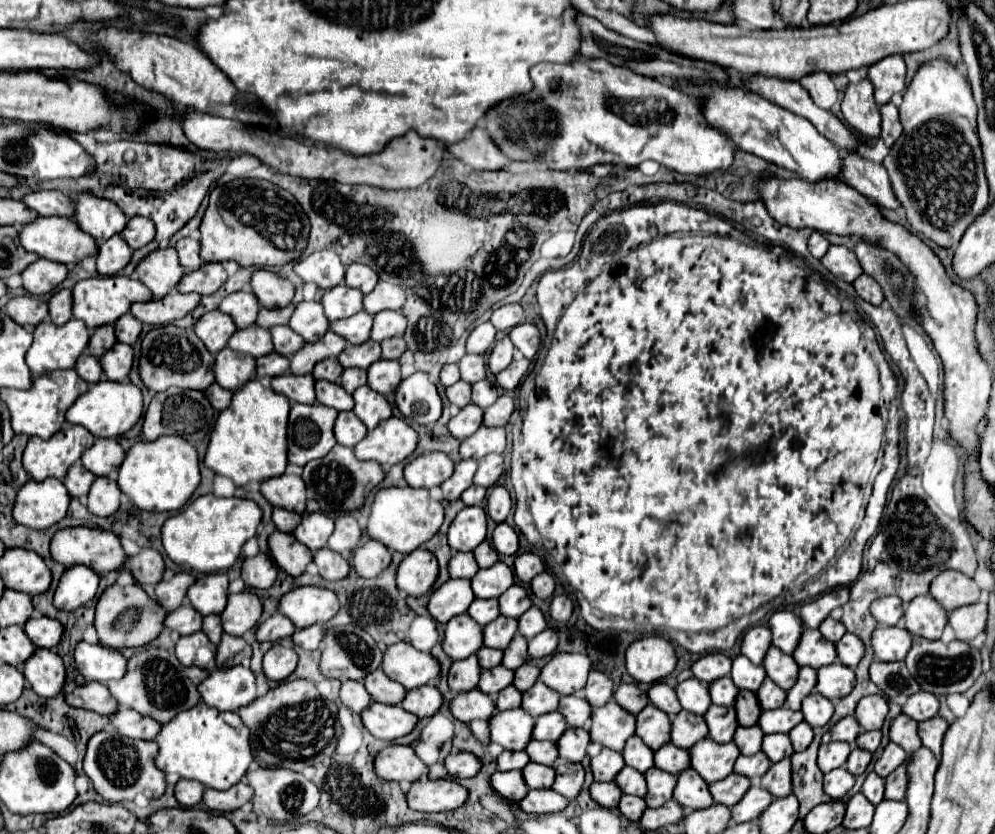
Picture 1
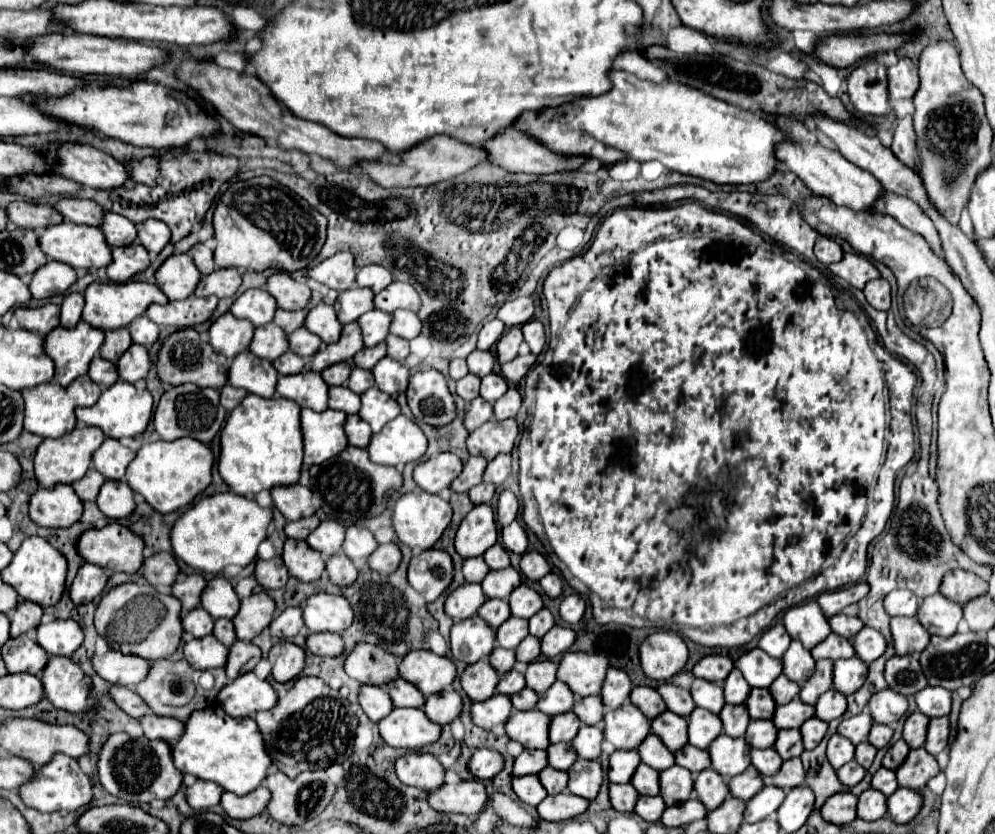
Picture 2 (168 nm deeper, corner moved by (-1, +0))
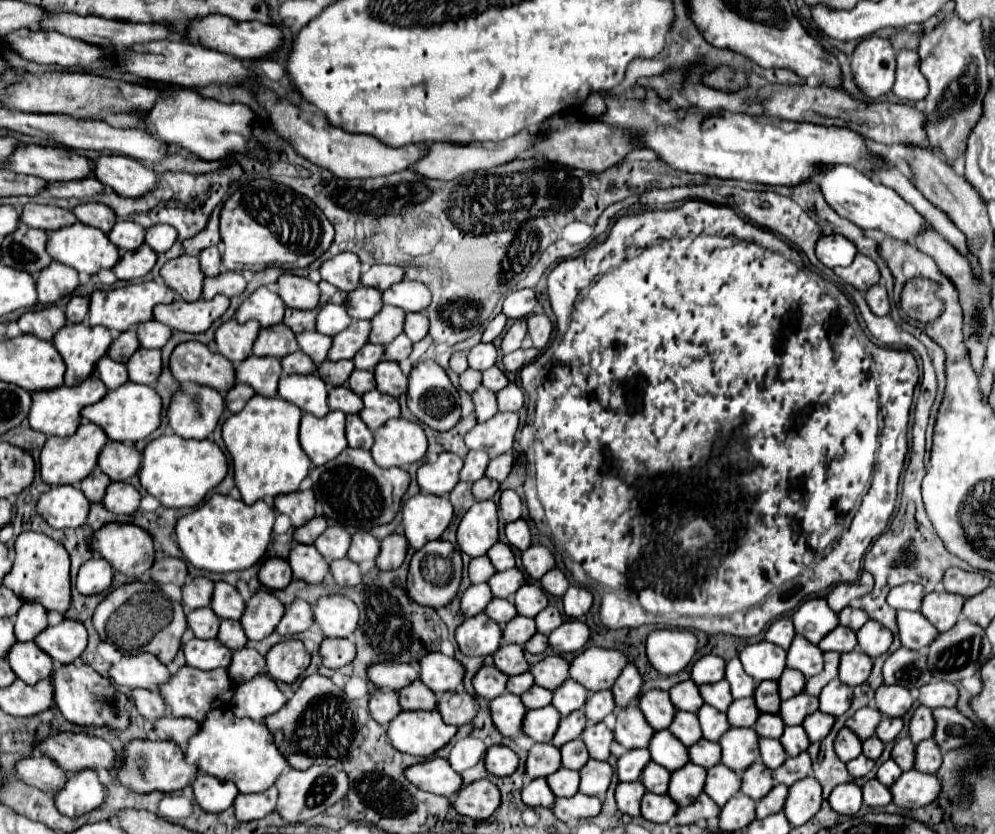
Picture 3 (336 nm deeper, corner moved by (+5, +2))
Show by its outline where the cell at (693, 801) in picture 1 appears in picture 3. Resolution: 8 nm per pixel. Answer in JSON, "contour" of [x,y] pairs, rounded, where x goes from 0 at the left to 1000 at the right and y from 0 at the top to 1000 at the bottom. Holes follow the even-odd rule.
{"contour":[[[720,916],[712,923],[708,950],[714,952],[714,957],[718,957],[722,966],[728,966],[744,947],[744,940],[746,940],[744,928],[730,921],[728,916]]]}

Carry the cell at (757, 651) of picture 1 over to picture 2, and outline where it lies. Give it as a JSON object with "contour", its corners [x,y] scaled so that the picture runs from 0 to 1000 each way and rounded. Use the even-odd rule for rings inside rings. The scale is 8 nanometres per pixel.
{"contour":[[[782,746],[782,748],[778,748],[776,753],[772,753],[772,755],[766,760],[766,765],[762,767],[762,777],[766,777],[766,779],[768,779],[772,787],[776,787],[776,789],[784,789],[784,787],[790,782],[794,767],[796,767],[796,765],[792,763],[790,753]]]}

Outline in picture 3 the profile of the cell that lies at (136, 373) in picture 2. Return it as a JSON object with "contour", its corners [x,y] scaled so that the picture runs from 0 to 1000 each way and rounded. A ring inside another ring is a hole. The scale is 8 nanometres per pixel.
{"contour":[[[139,417],[139,424],[135,424],[135,429],[131,429],[129,439],[129,448],[131,456],[137,460],[155,460],[163,446],[163,429],[161,429],[161,420],[147,420],[147,417]]]}

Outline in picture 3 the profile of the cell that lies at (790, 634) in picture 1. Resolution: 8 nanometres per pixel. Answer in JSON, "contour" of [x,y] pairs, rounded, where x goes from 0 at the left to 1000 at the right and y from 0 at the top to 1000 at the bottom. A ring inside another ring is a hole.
{"contour":[[[814,717],[812,722],[808,722],[798,734],[796,743],[800,758],[810,763],[818,772],[822,772],[832,758],[836,758],[844,748],[842,736],[832,727],[828,717]]]}

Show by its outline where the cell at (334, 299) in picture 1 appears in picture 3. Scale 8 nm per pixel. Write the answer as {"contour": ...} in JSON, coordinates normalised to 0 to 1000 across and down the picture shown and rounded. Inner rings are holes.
{"contour":[[[362,343],[356,350],[350,353],[350,376],[356,384],[374,384],[386,367],[384,362],[384,350],[378,345],[368,345]]]}

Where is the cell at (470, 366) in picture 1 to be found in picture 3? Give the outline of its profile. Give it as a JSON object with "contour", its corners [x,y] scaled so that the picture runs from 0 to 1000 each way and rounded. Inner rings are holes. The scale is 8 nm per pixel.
{"contour":[[[478,412],[472,422],[470,422],[470,436],[476,444],[488,444],[492,439],[496,439],[501,432],[501,417],[496,412]]]}

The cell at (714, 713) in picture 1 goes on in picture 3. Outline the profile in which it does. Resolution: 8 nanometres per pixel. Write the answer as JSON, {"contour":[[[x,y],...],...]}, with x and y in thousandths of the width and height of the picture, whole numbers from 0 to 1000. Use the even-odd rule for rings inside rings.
{"contour":[[[754,835],[754,837],[738,839],[730,856],[732,856],[736,871],[758,871],[762,859],[764,859],[764,851],[758,844],[758,837]]]}

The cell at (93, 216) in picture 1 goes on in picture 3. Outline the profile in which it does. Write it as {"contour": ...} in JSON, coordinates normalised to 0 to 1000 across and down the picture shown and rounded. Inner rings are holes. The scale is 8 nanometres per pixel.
{"contour":[[[119,264],[117,271],[111,276],[109,285],[125,305],[125,302],[137,300],[137,297],[141,297],[145,293],[145,273],[141,269],[137,269],[137,266],[123,266],[123,264]]]}

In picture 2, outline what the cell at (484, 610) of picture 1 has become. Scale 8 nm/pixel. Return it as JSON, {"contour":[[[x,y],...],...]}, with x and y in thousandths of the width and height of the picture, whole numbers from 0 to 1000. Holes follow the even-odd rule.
{"contour":[[[488,719],[488,722],[482,727],[480,739],[482,739],[484,743],[488,743],[494,755],[498,755],[498,753],[513,739],[511,722],[509,722],[509,719]]]}

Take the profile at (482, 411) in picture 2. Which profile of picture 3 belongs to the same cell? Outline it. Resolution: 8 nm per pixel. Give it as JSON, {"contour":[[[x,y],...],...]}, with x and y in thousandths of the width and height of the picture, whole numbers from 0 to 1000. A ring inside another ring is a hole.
{"contour":[[[482,463],[476,472],[474,480],[478,484],[478,501],[480,506],[488,506],[490,501],[494,501],[501,494],[501,484],[498,484],[498,472],[494,468],[488,468],[486,463]]]}

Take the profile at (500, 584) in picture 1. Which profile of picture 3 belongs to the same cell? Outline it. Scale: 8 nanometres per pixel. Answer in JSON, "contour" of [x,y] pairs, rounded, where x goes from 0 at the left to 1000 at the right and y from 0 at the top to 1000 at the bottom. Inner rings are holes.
{"contour":[[[515,681],[515,683],[507,683],[507,686],[498,686],[492,695],[490,695],[494,712],[498,717],[515,717],[521,710],[521,703],[529,700],[529,691],[525,683]]]}

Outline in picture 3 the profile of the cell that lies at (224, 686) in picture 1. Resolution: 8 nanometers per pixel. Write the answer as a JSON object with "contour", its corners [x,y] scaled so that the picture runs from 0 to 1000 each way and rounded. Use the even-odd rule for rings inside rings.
{"contour":[[[261,808],[259,813],[253,813],[251,818],[237,825],[233,854],[241,861],[249,859],[257,866],[265,866],[267,859],[279,854],[287,842],[289,837],[281,830],[277,818],[271,811]]]}

